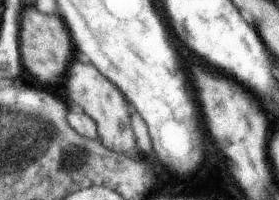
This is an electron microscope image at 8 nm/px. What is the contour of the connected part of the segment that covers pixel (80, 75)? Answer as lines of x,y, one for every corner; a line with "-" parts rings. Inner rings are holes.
70,61
68,71
66,71
66,81
64,81
64,95
68,97
70,104
79,107
95,123
97,137
108,149
124,153
134,145
134,133
130,127
128,111
126,111
126,101
122,93
106,79
102,77
98,70
91,63
82,61

